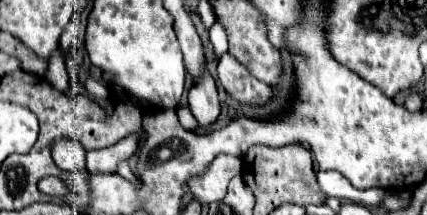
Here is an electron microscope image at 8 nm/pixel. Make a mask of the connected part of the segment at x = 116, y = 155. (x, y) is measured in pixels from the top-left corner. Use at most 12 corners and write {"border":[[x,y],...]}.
{"border":[[139,134],[87,152],[91,174],[117,172],[137,152]]}

